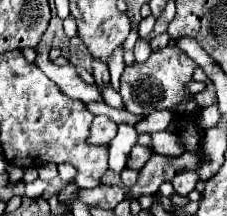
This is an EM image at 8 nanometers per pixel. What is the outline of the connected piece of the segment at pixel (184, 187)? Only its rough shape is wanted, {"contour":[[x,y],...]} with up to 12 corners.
{"contour":[[179,173],[171,179],[177,195],[187,197],[199,177],[195,173]]}

